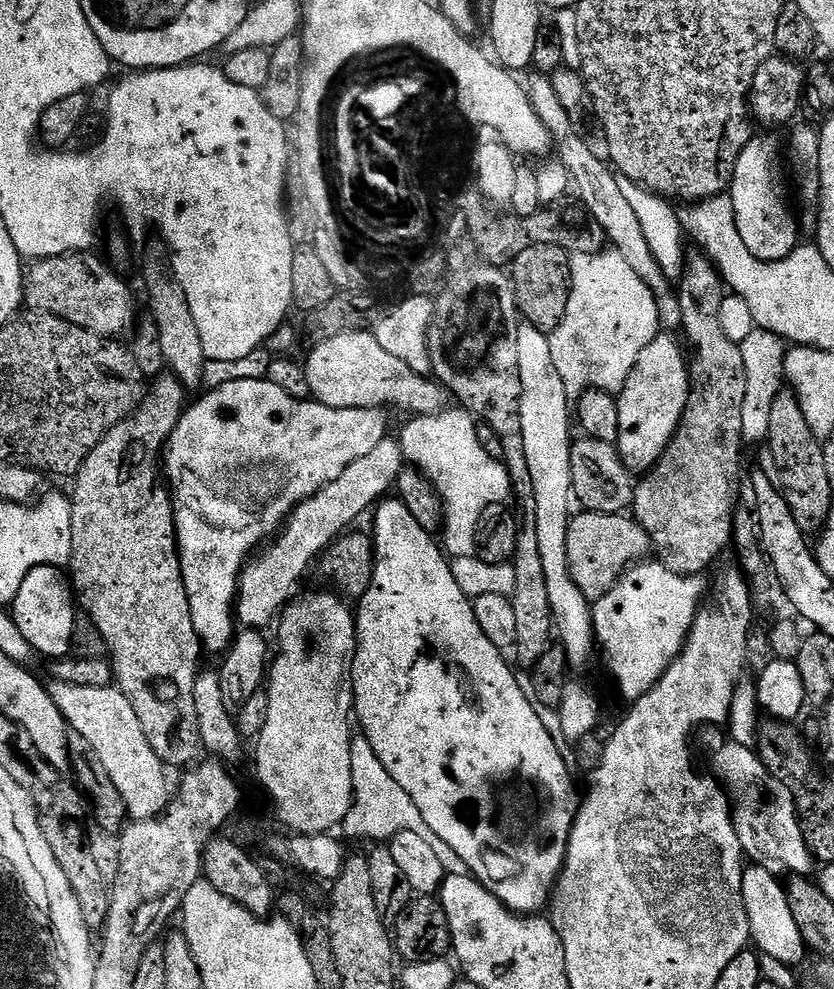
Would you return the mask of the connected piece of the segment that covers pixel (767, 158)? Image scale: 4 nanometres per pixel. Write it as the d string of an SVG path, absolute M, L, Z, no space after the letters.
M760 134L753 135L752 139L748 141L747 146L742 150L742 154L738 158L738 162L732 171L732 183L730 185L730 195L734 202L734 218L738 226L738 234L742 234L742 242L746 242L746 250L750 250L750 254L754 254L754 258L759 260L781 260L786 258L792 251L798 247L798 239L796 240L796 224L798 228L798 220L792 217L792 212L788 209L788 196L784 193L784 180L776 171L782 168L782 144L775 140L772 136L760 136Z

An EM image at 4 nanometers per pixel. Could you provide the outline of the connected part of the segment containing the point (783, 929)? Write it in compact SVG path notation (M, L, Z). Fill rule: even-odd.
M755 866L745 867L742 874L742 902L746 902L746 918L750 918L751 943L761 953L778 958L779 962L797 966L804 960L806 945L794 914L790 914L790 904L785 885L770 870Z

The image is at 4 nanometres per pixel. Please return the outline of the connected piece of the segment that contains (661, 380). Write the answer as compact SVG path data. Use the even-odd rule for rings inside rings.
M656 335L650 346L646 346L646 350L638 354L638 362L634 362L634 370L630 370L630 378L626 378L626 386L618 394L616 401L616 452L633 474L646 473L660 461L686 410L690 391L690 364L681 341L676 341L672 336L675 335Z

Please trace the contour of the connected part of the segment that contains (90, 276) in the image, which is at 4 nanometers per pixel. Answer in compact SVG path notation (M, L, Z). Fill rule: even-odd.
M69 252L67 256L51 256L35 261L27 269L24 278L24 304L33 312L45 312L62 318L79 328L90 330L105 338L120 338L123 332L131 333L137 323L136 296L132 288L111 268L111 263L103 264L98 257L88 252Z

